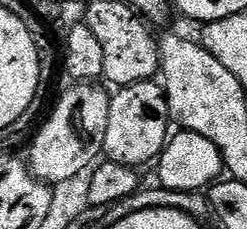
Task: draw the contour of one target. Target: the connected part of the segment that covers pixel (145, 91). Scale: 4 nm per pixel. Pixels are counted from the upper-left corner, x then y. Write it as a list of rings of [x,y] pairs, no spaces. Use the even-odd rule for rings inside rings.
[[[156,80],[127,85],[112,94],[103,150],[108,160],[134,167],[142,167],[148,161],[149,164],[156,162],[170,136],[169,100],[165,98],[164,88]]]

